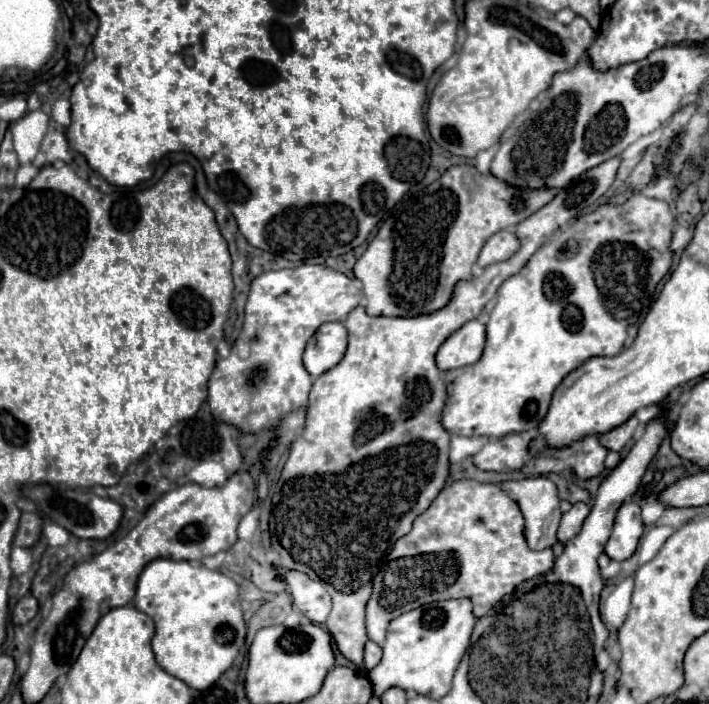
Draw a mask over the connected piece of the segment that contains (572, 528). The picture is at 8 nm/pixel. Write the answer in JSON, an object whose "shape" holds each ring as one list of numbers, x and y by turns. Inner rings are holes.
{"shape":[[583,502,573,504,573,508,567,514,563,514,563,518,561,518,561,524,557,530,559,542,569,542,571,538,575,538,577,532,581,530,581,524,587,514,589,514,589,506,585,506]]}

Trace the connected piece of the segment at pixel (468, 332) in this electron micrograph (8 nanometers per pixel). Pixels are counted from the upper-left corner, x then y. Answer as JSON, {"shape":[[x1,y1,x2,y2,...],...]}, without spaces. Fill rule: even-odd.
{"shape":[[479,320,465,322,437,350,435,362,441,372,475,364,485,346,485,326]]}

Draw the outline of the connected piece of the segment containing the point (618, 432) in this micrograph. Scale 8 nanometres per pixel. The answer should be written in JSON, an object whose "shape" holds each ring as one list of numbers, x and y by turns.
{"shape":[[633,416,633,418,629,418,625,424,613,428,611,432,601,434,601,436,599,436,599,442,601,442,607,450,619,452,619,450,623,450,623,446,631,440,631,436,633,436,633,432,635,432,637,426,639,426,639,420]]}

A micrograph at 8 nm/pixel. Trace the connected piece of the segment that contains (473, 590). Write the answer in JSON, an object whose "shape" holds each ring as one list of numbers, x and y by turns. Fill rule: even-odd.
{"shape":[[461,480,453,482,449,488,443,488,433,500,433,504,421,516,417,516,417,520,413,522,413,530,401,540,397,540,397,544,389,552,385,572,379,572,373,578,373,594,367,604,365,622,369,640,381,646,385,642,387,626,393,618,437,600,469,598,473,604,473,616,481,618,489,614,489,610,505,594,511,594,517,584,547,574,553,568,555,556,551,548,541,552,529,550,523,536,523,524,523,514,517,502,511,500,507,492,503,492,499,486,481,484,475,480]]}

